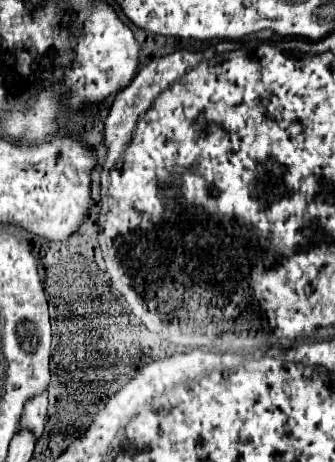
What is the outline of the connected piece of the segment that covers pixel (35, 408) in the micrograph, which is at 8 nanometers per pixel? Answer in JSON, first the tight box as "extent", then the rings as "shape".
{"extent":[18,393,48,439],"shape":[[[46,393],[30,399],[24,405],[24,417],[20,419],[18,433],[22,429],[28,429],[34,435],[34,439],[40,439],[40,435],[44,431],[44,423],[46,423],[46,407],[48,407],[48,395]]]}

